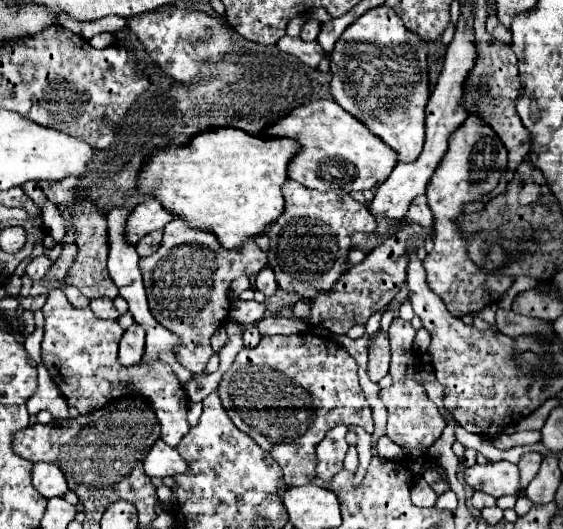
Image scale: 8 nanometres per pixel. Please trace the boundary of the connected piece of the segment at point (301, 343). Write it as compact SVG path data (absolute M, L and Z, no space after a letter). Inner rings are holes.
M314 332L264 336L256 348L242 348L230 370L222 376L218 394L234 426L248 434L260 448L270 452L270 456L282 466L286 486L302 486L316 478L312 476L316 446L326 436L326 430L332 430L338 424L362 426L368 434L374 430L372 412L358 384L356 360L330 336L316 336Z

